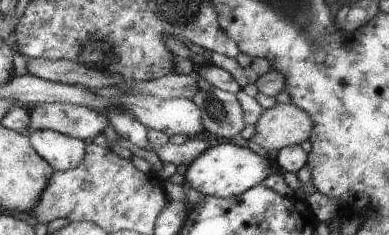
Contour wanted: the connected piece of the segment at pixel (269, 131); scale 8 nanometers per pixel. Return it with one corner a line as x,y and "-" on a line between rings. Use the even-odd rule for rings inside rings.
275,103
263,110
255,123
253,142
267,152
279,152
289,145
299,145
313,134
312,116
293,103

